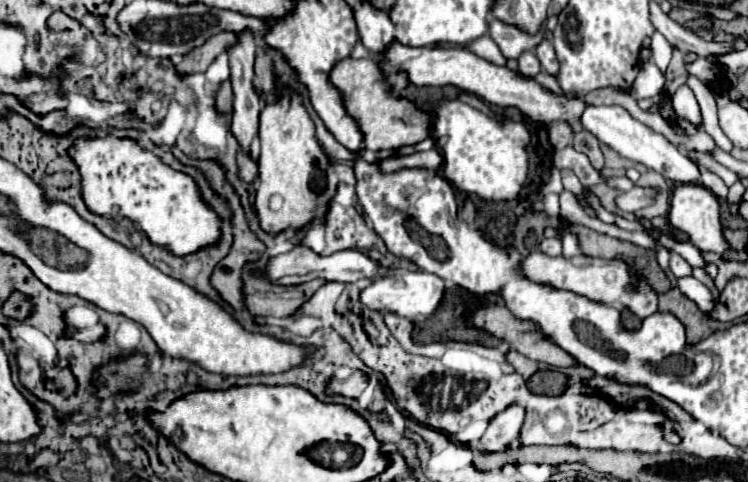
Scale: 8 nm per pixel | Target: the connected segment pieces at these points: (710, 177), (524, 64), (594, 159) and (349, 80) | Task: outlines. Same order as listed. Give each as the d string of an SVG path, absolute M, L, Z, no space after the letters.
M700 167L700 171L702 171L702 185L708 189L708 191L712 191L718 199L726 199L728 197L728 187L724 185L724 181L720 179L720 177L716 177L714 173L710 173L708 169L704 169L704 167Z
M526 51L520 59L518 59L518 69L522 75L526 77L536 77L542 71L542 65L538 61L538 57L532 51Z
M580 131L578 133L578 137L574 137L574 145L572 145L576 151L580 151L580 153L584 153L588 159L590 159L590 163L592 163L592 167L596 169L596 171L602 171L602 167L604 167L604 157L602 157L602 151L600 151L600 147L598 147L598 139L594 139L594 135L590 135L588 131Z
M346 57L338 61L332 67L328 79L342 95L346 113L358 123L358 129L364 135L364 149L368 151L398 149L402 145L412 145L430 137L430 117L418 111L414 103L410 103L408 99L390 95L386 77L380 73L378 65L370 57L368 59Z

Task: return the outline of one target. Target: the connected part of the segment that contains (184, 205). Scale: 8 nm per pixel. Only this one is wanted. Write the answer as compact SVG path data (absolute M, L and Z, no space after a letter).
M78 139L70 147L70 157L76 161L82 175L82 197L90 211L120 213L130 221L138 223L150 241L170 249L174 255L188 255L198 251L204 245L210 245L220 239L220 227L216 213L200 199L198 187L190 175L174 171L164 165L158 157L140 149L132 139Z

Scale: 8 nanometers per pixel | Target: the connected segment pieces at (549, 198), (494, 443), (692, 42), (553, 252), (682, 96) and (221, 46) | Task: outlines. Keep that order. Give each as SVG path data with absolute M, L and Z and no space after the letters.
M550 193L544 196L544 210L550 216L560 215L559 195Z
M510 405L506 413L498 413L490 421L486 433L478 443L478 449L484 453L496 453L508 449L508 445L518 437L522 423L524 423L524 407Z
M650 3L650 15L652 15L652 23L656 25L656 29L668 39L670 45L678 47L680 51L694 51L700 57L706 57L710 53L726 53L732 48L730 41L710 41L708 43L696 37L694 33L690 33L688 29L672 21L666 13L662 13L658 3Z
M544 239L540 243L540 251L550 257L556 257L560 253L560 239Z
M682 85L674 91L672 95L672 109L676 113L676 117L690 121L696 129L702 125L702 115L700 115L700 107L698 101L692 93L692 89L688 85Z
M218 33L214 37L210 37L202 47L190 51L188 55L184 55L182 59L174 61L174 69L180 75L196 75L206 71L206 67L220 55L224 53L232 43L236 41L236 33Z

